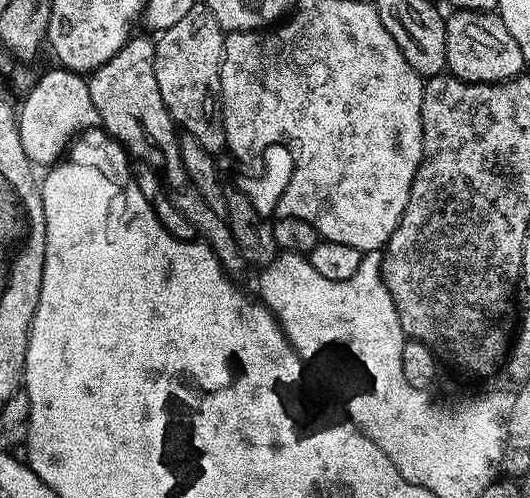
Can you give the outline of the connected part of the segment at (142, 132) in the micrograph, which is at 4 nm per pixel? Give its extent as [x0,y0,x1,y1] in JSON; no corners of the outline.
[87,36,246,275]

